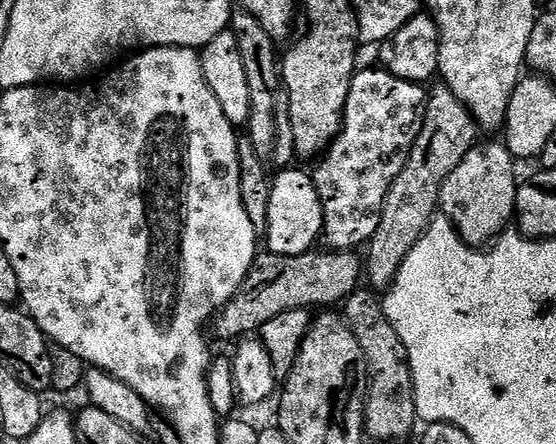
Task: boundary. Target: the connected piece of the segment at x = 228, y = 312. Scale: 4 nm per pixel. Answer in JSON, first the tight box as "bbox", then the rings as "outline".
{"bbox":[213,250,365,340],"outline":[[[312,250],[300,256],[286,256],[285,254],[273,254],[264,251],[256,255],[253,266],[245,278],[245,282],[233,294],[231,301],[220,308],[213,320],[213,329],[223,340],[235,340],[246,337],[248,334],[258,333],[259,329],[265,326],[265,322],[270,322],[272,318],[277,318],[277,314],[285,314],[285,310],[297,310],[306,308],[315,310],[318,304],[323,306],[342,305],[348,296],[360,287],[365,276],[365,264],[360,253],[355,250]]]}

